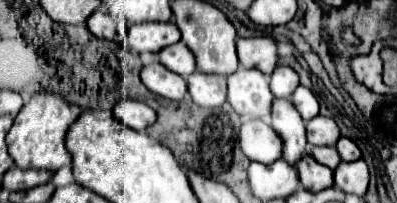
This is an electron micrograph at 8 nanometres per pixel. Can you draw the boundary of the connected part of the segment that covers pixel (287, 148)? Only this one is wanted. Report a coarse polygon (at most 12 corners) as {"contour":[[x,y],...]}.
{"contour":[[273,98],[271,126],[283,158],[295,166],[307,152],[305,122],[291,100]]}

